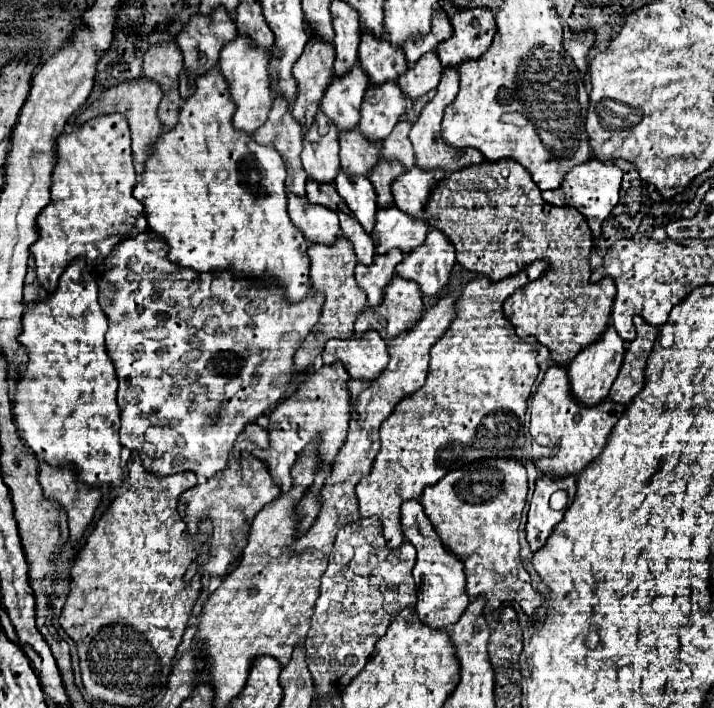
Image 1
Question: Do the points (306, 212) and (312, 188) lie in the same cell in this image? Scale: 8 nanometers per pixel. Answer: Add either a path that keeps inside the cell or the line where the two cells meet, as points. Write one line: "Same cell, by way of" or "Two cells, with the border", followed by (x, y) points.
Two cells, with the border (306, 197), (311, 203), (323, 205), (323, 207), (328, 207), (329, 209), (338, 212)

